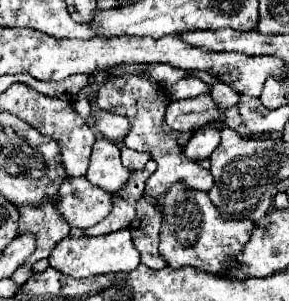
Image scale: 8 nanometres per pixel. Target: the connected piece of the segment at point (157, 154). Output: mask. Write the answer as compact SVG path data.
M142 74L116 76L112 82L104 82L100 86L100 90L96 92L96 102L98 102L98 106L102 110L108 110L112 114L122 114L122 116L126 116L130 120L132 130L130 130L130 134L124 140L124 144L128 148L142 150L142 152L148 152L148 154L154 156L154 162L158 164L158 168L156 168L156 172L146 182L144 198L156 210L162 212L164 196L172 188L172 184L178 184L180 182L180 184L184 184L190 190L202 190L202 192L208 192L212 188L212 174L206 168L202 168L198 162L186 160L180 154L178 142L162 130L164 112L166 112L166 106L170 102L170 98L166 96L166 92L158 84L154 84L152 80L148 80Z

